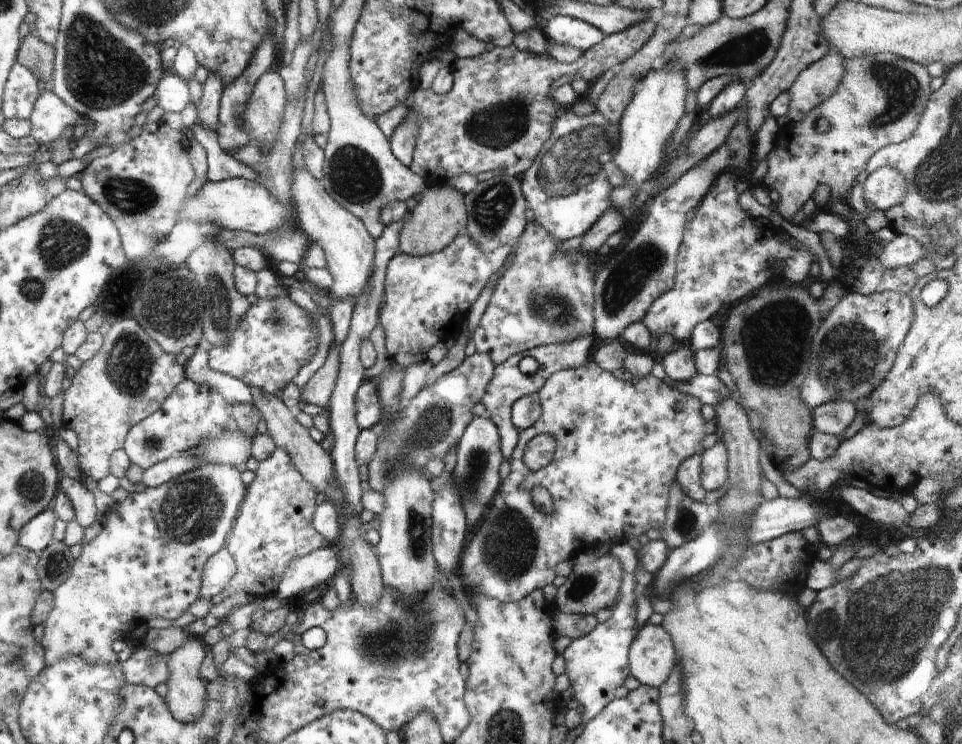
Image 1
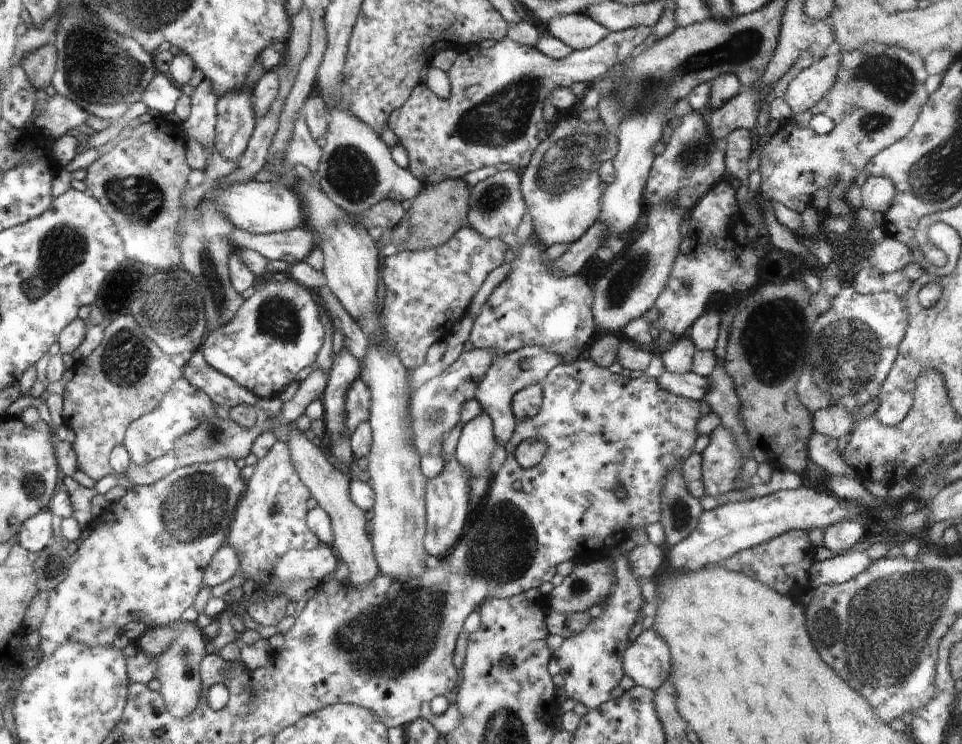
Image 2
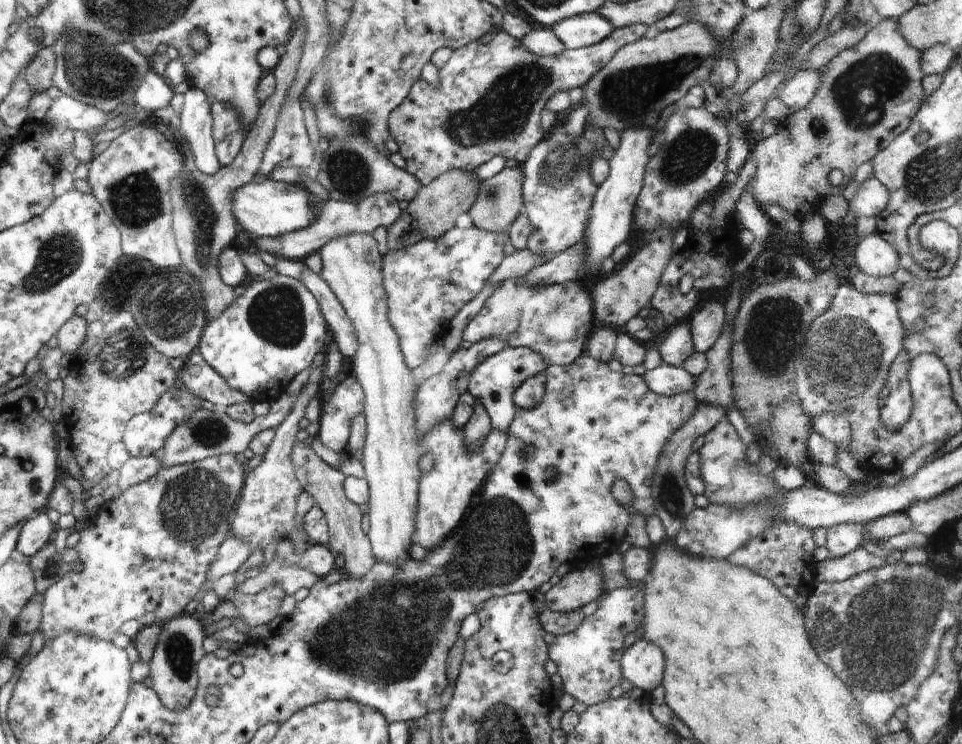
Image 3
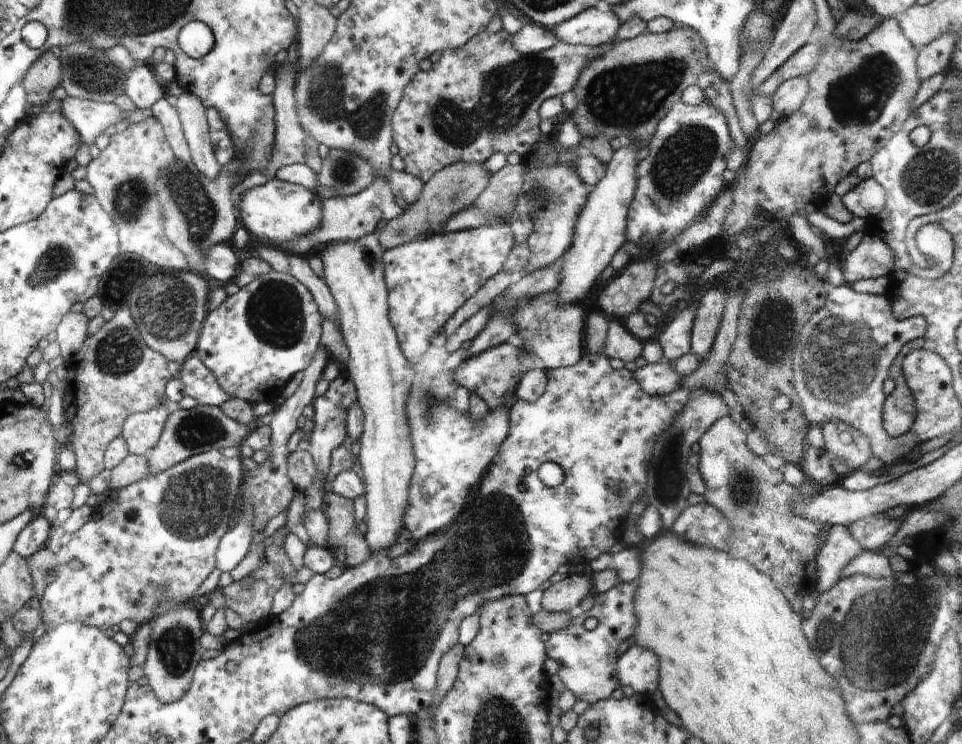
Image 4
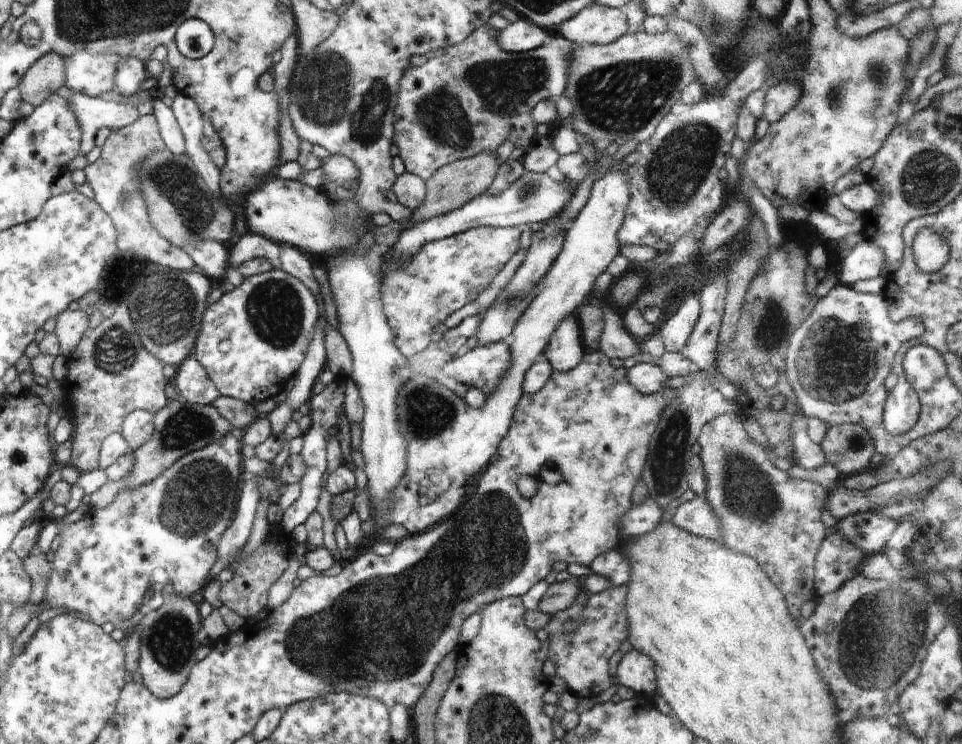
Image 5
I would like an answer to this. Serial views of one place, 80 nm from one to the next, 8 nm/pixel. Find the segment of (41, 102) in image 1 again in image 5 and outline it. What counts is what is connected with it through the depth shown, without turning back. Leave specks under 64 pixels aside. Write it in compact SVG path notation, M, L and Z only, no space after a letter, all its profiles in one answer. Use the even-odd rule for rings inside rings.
M74 93L67 98L71 111L82 132L80 153L86 155L95 146L94 138L100 128L121 129L138 117L137 107L130 100L105 100L101 97L89 97L82 93Z

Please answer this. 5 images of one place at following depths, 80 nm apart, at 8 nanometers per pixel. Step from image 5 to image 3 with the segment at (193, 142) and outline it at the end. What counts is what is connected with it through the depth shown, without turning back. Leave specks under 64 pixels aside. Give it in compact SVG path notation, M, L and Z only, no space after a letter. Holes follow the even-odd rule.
M190 87L184 95L184 108L179 116L180 134L192 150L195 168L204 174L216 174L221 164L216 156L207 94L201 88Z

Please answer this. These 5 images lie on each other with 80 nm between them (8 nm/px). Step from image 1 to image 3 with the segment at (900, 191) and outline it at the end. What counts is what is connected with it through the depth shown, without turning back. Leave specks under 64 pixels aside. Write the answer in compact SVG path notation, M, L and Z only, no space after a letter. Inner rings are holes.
M876 177L868 178L862 182L858 192L849 201L851 217L878 216L886 208L889 201L889 192L885 184Z

